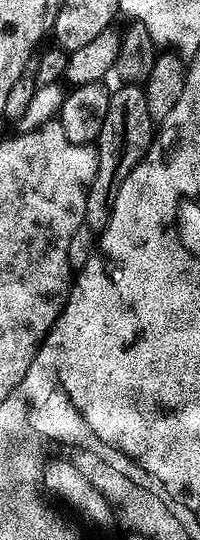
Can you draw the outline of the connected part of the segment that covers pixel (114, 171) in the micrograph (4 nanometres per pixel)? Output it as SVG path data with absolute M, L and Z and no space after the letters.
M120 84L117 90L113 89L108 96L106 108L106 120L102 120L102 132L96 137L96 159L98 168L94 180L88 189L86 196L86 216L84 225L89 226L93 232L104 230L110 224L110 212L114 208L114 200L118 196L118 188L122 188L122 180L130 176L130 172L144 159L144 154L150 148L154 137L154 123L146 108L146 96L144 87L140 84Z

